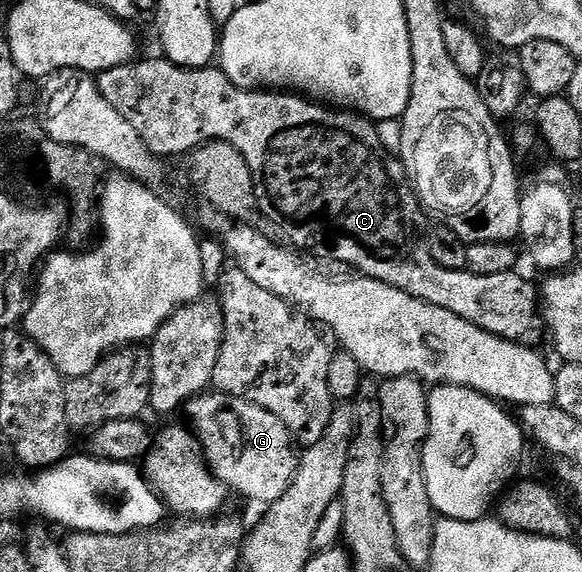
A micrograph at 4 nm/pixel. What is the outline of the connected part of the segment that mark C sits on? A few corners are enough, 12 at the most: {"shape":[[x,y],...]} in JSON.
{"shape":[[162,56],[98,71],[160,158],[233,144],[292,247],[544,341],[515,270],[441,268],[374,121]]}

